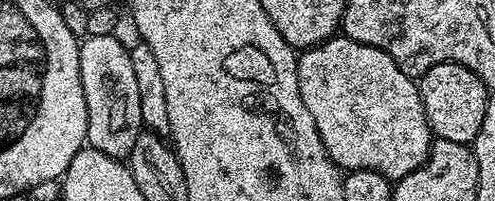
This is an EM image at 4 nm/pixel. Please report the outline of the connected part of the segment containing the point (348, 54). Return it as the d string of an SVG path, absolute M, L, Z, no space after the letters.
M335 35L329 41L324 41L320 45L311 45L309 49L299 52L297 58L300 99L304 99L304 107L308 107L308 115L312 115L312 123L316 123L316 131L324 143L326 154L330 156L331 161L338 166L339 170L367 169L368 171L376 171L380 175L390 178L391 182L397 183L401 177L416 171L424 164L426 156L430 153L432 134L424 111L422 93L418 89L418 81L413 77L404 75L404 71L400 71L400 67L396 67L396 59L392 59L392 55L388 55L376 47L368 47L364 43L356 43L345 35Z

